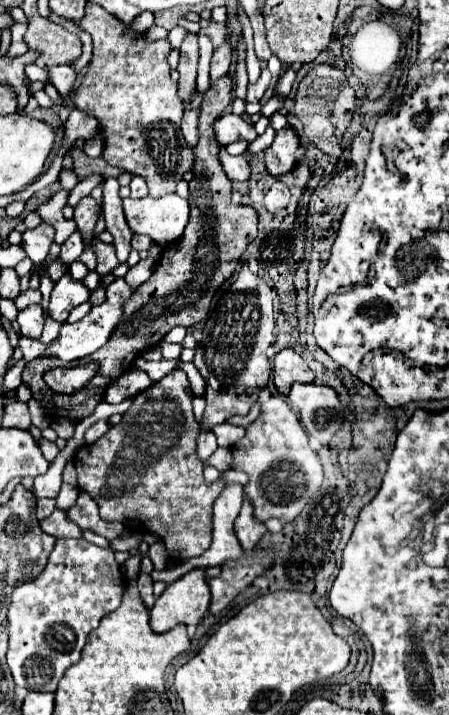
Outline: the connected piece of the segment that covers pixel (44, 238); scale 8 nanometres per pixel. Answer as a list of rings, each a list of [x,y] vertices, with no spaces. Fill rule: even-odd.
[[[45,221],[41,225],[37,225],[35,229],[29,229],[23,233],[23,249],[35,265],[45,261],[49,247],[53,245],[53,237],[55,237],[55,229],[51,225],[47,225]]]

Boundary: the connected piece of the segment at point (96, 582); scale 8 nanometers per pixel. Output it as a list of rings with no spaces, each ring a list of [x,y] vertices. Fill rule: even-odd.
[[[63,539],[57,541],[49,555],[47,567],[37,575],[37,579],[19,585],[13,591],[9,605],[9,651],[7,665],[17,687],[27,691],[49,691],[57,689],[63,673],[81,659],[81,649],[85,647],[87,635],[97,629],[99,621],[121,605],[125,591],[125,579],[121,567],[115,563],[113,551],[97,547],[85,539]]]

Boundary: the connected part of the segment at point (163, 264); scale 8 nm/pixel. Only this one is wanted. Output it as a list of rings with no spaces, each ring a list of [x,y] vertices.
[[[229,75],[217,79],[217,83],[213,83],[203,97],[199,113],[201,137],[197,147],[193,149],[195,179],[189,183],[191,215],[185,233],[173,245],[167,245],[163,249],[159,261],[155,263],[153,275],[141,287],[137,287],[133,297],[125,303],[125,317],[121,319],[117,333],[113,333],[113,337],[97,353],[87,357],[87,361],[99,363],[99,373],[77,393],[59,395],[43,383],[43,357],[29,361],[29,365],[25,367],[23,383],[31,387],[33,397],[39,399],[51,419],[81,421],[89,417],[103,401],[103,391],[109,381],[129,371],[143,351],[155,347],[173,327],[191,327],[203,321],[207,317],[213,295],[227,279],[231,279],[231,275],[239,267],[243,253],[247,251],[247,245],[257,237],[257,211],[253,207],[231,203],[231,181],[225,177],[225,171],[221,169],[217,157],[219,143],[215,139],[213,123],[219,115],[223,115],[231,99],[233,81]]]

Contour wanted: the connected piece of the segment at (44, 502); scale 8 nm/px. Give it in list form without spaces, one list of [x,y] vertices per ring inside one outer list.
[[[37,499],[37,519],[45,519],[55,511],[55,499]]]

